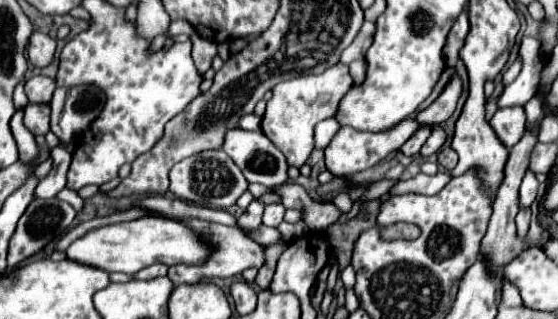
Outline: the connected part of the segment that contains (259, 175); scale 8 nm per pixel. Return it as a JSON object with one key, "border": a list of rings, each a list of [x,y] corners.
{"border":[[[240,127],[228,129],[222,151],[242,169],[248,183],[272,187],[288,181],[286,157],[262,131],[246,131]]]}

